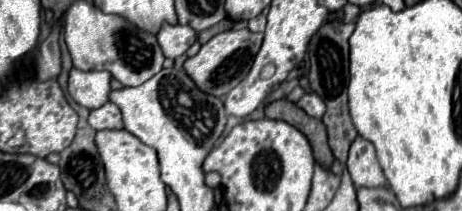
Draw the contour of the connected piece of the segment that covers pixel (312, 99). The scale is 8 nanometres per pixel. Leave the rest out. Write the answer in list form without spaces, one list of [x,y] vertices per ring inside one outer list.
[[[313,92],[303,94],[301,100],[297,102],[297,106],[299,106],[301,110],[305,110],[305,112],[307,112],[309,116],[313,116],[313,118],[321,118],[321,116],[325,114],[325,102],[323,102],[317,94],[313,94]]]

